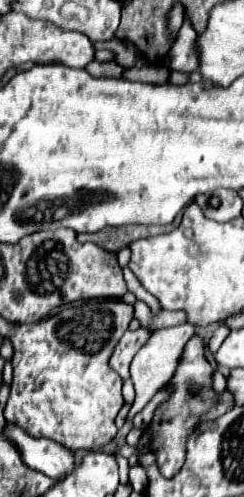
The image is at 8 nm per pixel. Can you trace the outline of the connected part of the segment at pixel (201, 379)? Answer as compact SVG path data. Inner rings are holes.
M193 336L189 344L185 346L185 352L181 356L181 364L177 366L175 378L173 378L173 394L171 400L161 404L153 416L153 452L157 452L157 464L159 470L165 478L175 476L181 470L181 464L185 460L185 436L193 432L199 424L199 416L207 412L215 404L215 394L211 390L211 378L213 378L213 368L205 360L205 342L199 336Z

